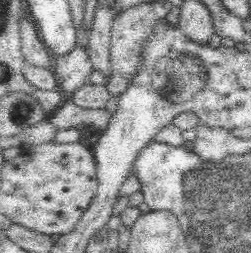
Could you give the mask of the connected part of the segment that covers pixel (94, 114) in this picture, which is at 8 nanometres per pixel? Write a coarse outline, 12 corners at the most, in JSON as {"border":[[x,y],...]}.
{"border":[[66,98],[48,113],[59,130],[103,130],[110,112]]}

